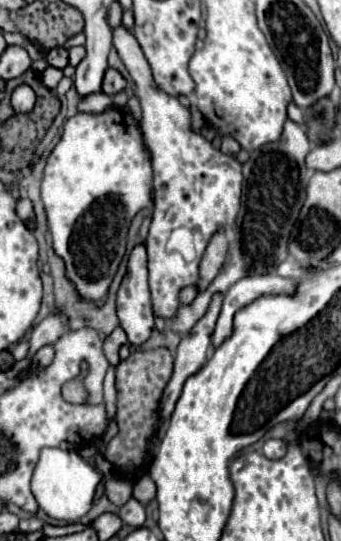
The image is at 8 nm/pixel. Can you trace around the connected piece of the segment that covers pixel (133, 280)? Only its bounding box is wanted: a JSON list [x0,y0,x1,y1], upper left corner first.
[117,246,153,346]

